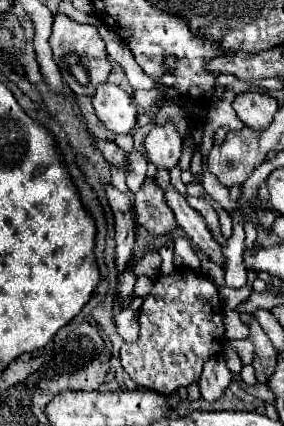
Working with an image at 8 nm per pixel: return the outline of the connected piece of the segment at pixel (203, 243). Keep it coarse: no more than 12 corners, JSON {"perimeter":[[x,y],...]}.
{"perimeter":[[168,171],[158,183],[178,225],[200,251],[222,265],[222,245],[212,239],[204,217],[170,185]]}

